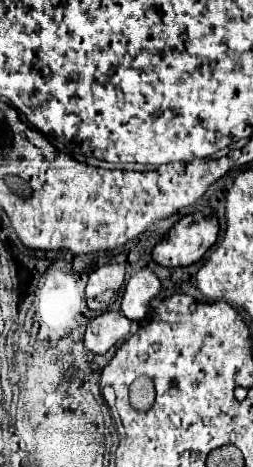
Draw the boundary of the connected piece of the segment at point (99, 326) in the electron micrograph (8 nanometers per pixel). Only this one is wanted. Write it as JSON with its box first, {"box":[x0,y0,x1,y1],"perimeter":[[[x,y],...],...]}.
{"box":[83,311,131,355],"perimeter":[[[105,311],[89,321],[83,343],[91,353],[103,355],[113,345],[123,341],[129,335],[129,329],[131,329],[131,321],[123,313]]]}

